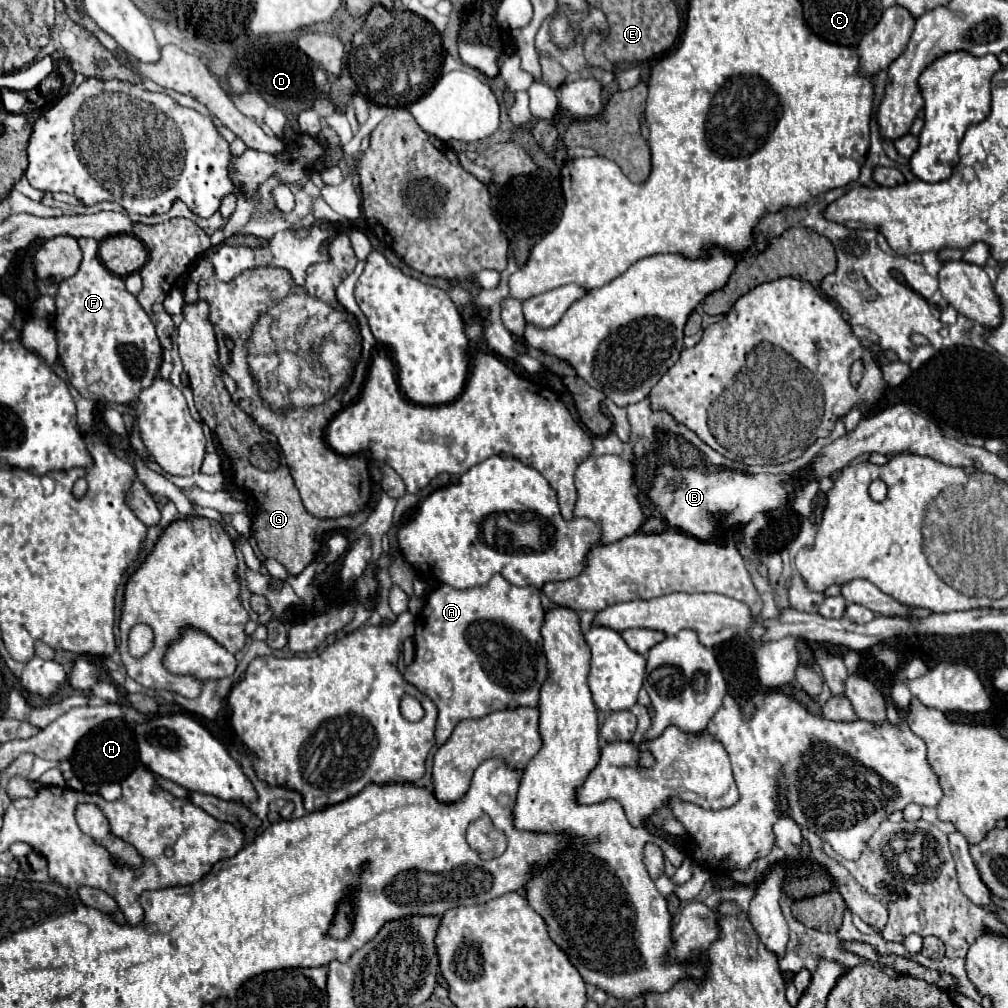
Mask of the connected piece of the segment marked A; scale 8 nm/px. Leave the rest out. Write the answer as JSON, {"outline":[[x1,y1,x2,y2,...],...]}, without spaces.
{"outline":[[494,575,484,587,466,591,442,585,426,597,422,611,416,617,416,655,414,663,404,671,404,679,418,691,428,695,438,709,436,743,442,745,456,723,462,719,486,717,492,711,514,707,536,707,540,687,546,681,546,657,542,653,540,627,544,623,544,607,540,603,540,589,516,587,504,577]]}

